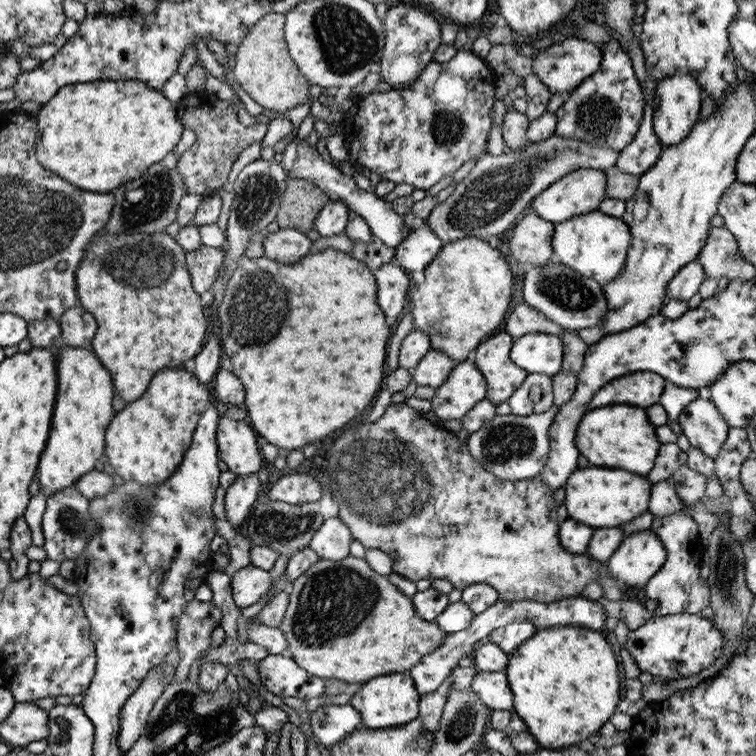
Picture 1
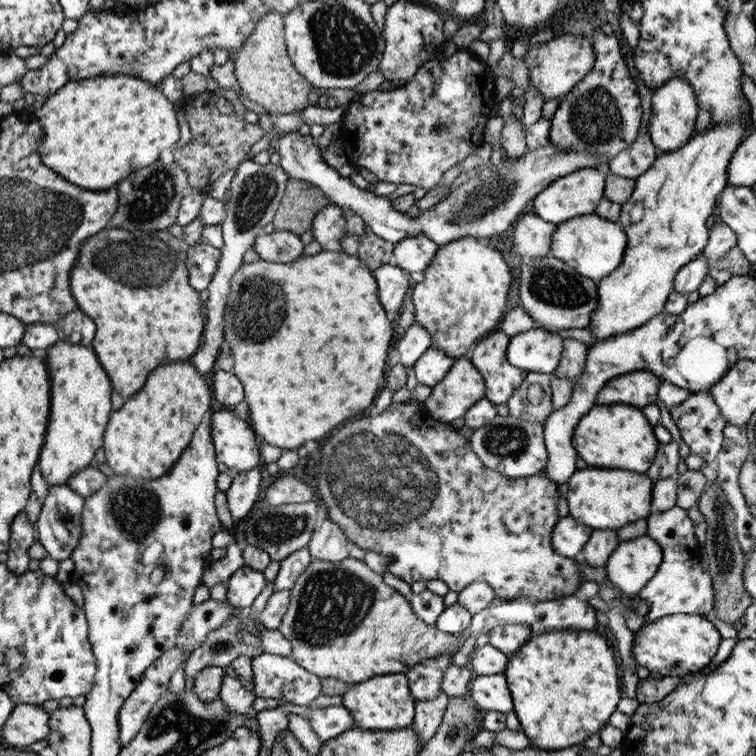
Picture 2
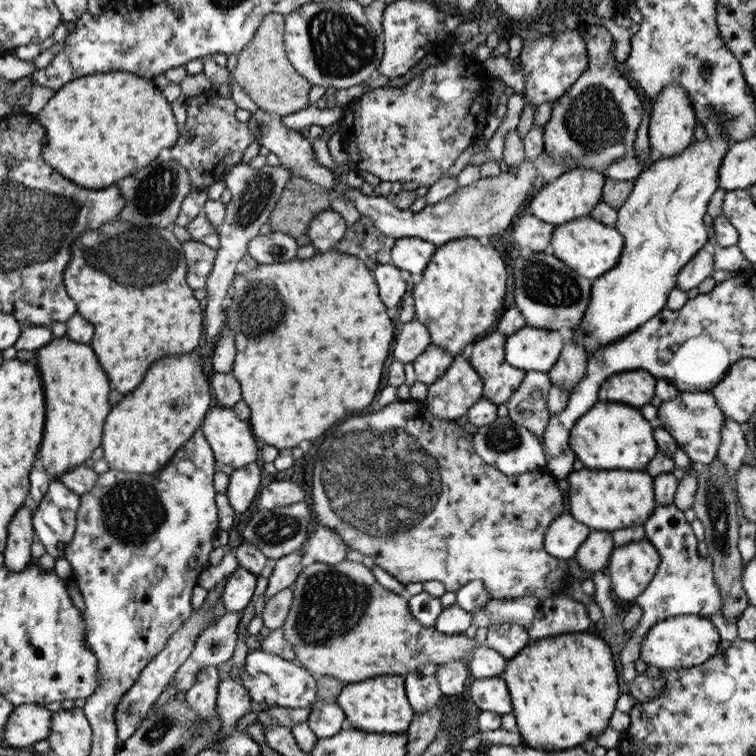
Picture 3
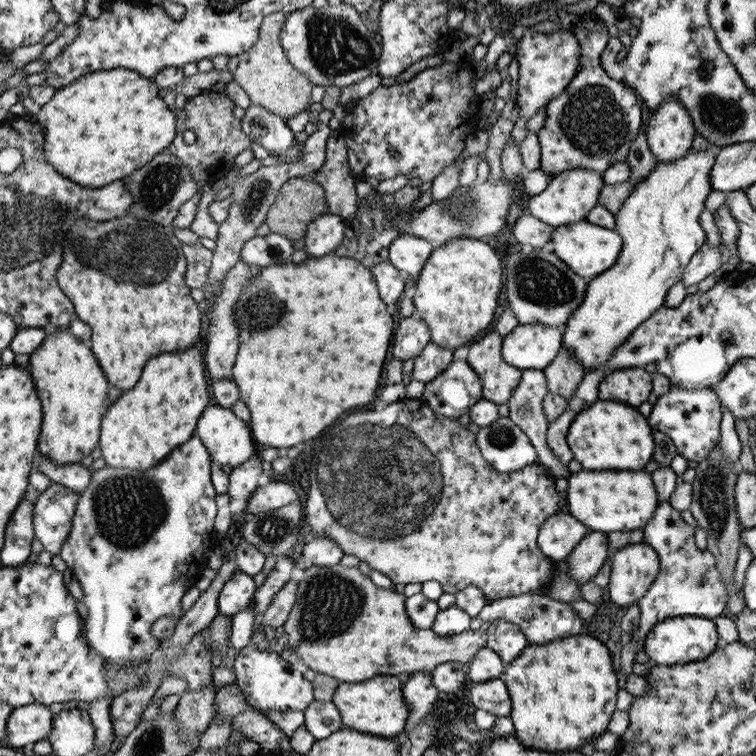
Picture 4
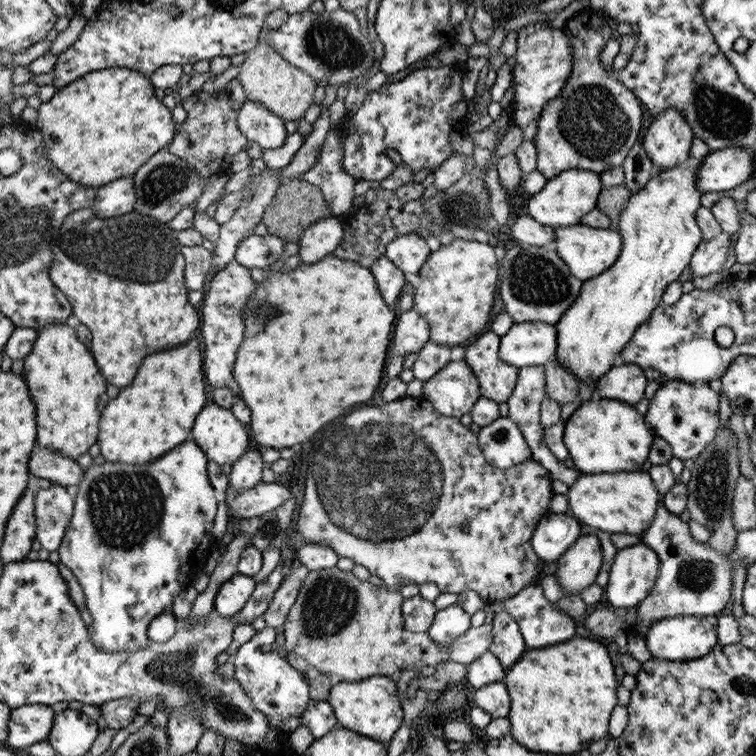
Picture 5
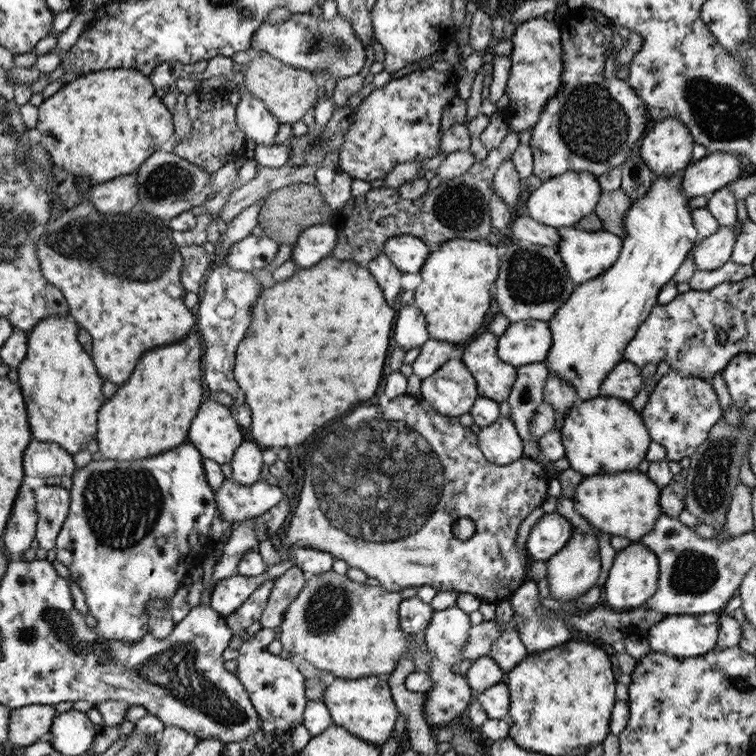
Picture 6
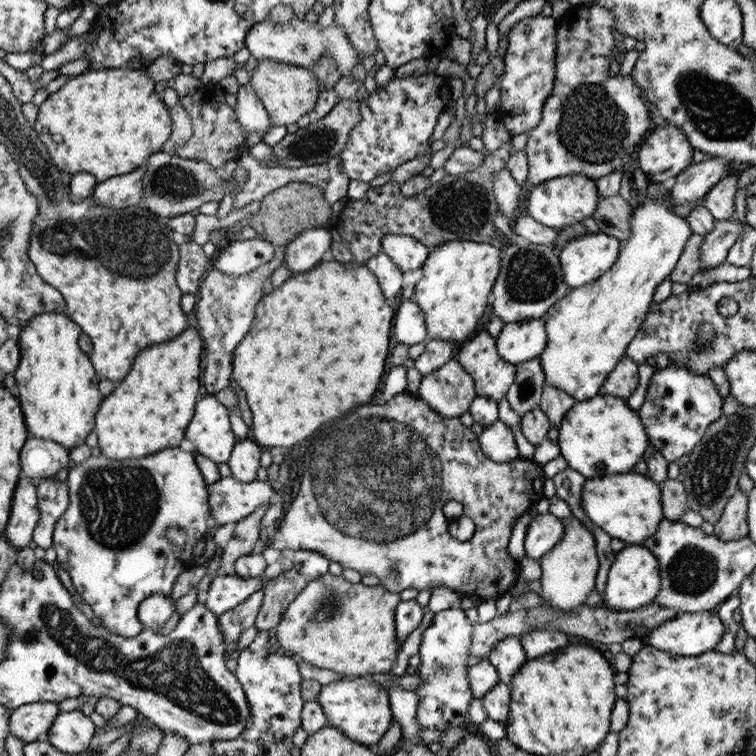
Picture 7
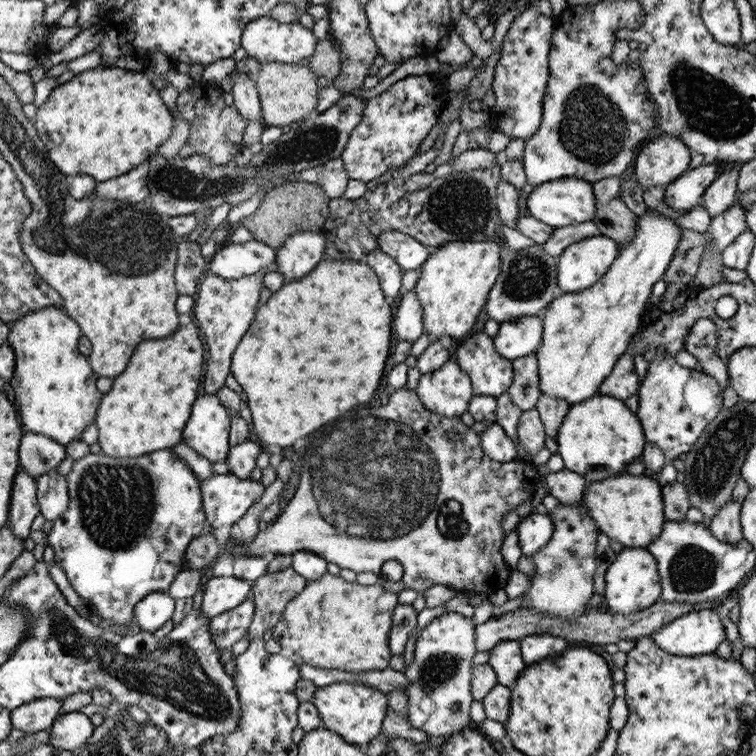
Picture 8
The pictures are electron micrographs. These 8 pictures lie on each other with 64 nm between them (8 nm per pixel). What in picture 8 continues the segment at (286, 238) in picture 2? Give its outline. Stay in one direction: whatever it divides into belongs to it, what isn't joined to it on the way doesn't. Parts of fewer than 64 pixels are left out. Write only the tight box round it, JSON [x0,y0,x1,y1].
[208,241,277,280]

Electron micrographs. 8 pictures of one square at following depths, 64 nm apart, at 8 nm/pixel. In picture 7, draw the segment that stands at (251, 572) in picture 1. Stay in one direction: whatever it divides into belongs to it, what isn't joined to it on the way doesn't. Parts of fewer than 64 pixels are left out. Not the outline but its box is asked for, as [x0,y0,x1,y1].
[206,575,266,615]

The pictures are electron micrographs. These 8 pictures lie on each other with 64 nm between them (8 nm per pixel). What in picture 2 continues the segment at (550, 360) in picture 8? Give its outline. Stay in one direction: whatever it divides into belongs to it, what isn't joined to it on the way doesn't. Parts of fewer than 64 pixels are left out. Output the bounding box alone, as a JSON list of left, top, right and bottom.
[587,119,748,342]

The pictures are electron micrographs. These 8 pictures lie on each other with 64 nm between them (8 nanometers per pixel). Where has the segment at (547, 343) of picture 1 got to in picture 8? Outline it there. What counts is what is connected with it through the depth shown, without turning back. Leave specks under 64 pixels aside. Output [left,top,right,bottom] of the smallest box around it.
[493,315,542,361]

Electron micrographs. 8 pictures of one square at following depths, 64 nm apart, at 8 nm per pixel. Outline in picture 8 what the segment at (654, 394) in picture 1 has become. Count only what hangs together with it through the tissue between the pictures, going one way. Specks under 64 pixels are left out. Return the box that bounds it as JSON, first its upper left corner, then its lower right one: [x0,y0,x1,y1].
[599,352,640,401]

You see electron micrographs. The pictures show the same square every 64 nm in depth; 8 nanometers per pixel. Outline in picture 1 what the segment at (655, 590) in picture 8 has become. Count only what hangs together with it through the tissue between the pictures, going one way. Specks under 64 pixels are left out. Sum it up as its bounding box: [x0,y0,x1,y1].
[607,529,667,589]

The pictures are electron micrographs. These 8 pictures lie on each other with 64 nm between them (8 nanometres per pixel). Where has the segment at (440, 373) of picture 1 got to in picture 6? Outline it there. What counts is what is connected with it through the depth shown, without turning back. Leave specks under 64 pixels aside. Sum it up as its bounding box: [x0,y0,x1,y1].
[411,339,453,380]

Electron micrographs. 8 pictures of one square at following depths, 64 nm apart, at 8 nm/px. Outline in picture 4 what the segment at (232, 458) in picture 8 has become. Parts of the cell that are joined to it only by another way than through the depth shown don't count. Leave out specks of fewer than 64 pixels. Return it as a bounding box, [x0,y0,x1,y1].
[227,456,263,514]

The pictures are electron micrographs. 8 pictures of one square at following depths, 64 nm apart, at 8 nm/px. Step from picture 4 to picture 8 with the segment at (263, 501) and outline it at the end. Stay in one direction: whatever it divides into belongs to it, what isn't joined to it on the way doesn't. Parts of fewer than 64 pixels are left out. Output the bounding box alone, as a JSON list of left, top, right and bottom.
[200,473,266,530]

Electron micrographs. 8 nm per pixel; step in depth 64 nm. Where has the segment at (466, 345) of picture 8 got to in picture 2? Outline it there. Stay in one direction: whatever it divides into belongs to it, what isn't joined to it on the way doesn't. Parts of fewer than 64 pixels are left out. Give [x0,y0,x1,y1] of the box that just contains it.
[471,330,527,405]

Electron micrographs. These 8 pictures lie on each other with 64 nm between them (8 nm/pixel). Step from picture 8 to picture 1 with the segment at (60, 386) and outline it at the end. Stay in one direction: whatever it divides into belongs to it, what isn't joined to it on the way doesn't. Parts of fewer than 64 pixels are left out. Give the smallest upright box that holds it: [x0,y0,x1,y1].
[37,343,115,498]

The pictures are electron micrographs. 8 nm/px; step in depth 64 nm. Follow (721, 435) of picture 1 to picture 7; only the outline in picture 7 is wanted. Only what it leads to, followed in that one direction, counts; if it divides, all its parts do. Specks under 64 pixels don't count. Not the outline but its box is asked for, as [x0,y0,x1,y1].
[636,362,724,463]

